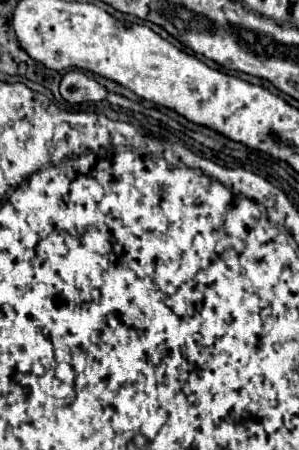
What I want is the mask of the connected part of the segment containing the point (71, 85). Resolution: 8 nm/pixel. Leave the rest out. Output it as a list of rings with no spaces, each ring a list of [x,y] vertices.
[[[81,70],[67,72],[63,76],[63,80],[61,80],[59,90],[61,90],[61,96],[67,102],[73,102],[73,104],[77,104],[77,102],[99,102],[99,100],[107,100],[107,102],[123,108],[123,96],[107,92],[97,80],[93,80],[91,76],[87,76]]]

